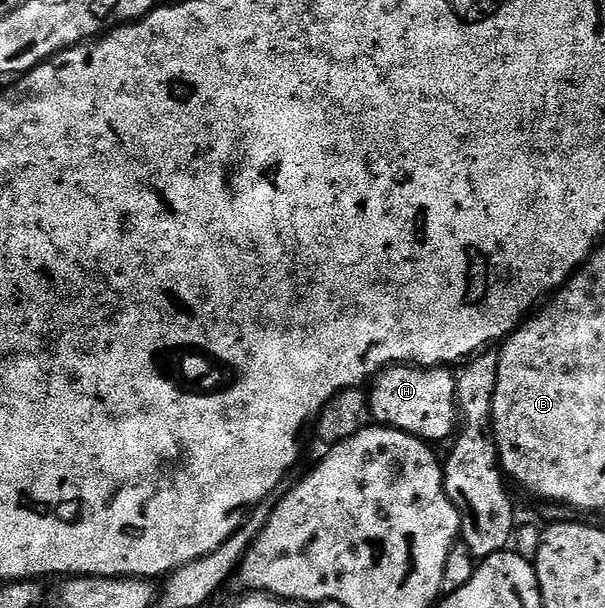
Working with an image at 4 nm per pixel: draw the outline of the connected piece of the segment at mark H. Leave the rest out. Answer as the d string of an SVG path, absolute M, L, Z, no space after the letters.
M387 366L368 386L371 419L416 436L423 442L439 444L446 437L449 439L460 422L458 399L454 396L454 376L455 371L444 366Z

